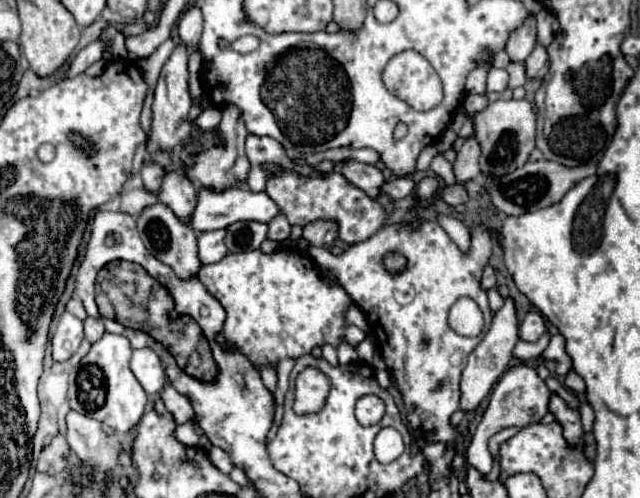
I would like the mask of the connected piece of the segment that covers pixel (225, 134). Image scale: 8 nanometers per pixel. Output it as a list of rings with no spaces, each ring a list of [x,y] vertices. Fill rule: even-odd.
[[[224,105],[224,117],[218,129],[204,131],[202,135],[192,137],[190,141],[182,143],[182,149],[178,151],[178,159],[184,163],[184,173],[190,181],[198,181],[204,187],[214,187],[218,191],[236,185],[238,181],[246,181],[250,163],[244,153],[244,141],[246,141],[246,125],[242,121],[242,111],[236,105]]]

